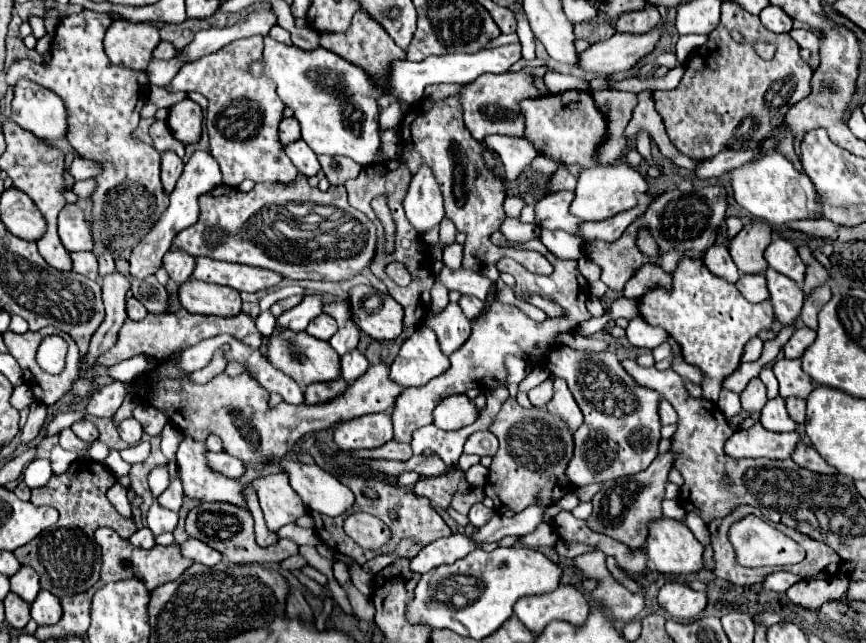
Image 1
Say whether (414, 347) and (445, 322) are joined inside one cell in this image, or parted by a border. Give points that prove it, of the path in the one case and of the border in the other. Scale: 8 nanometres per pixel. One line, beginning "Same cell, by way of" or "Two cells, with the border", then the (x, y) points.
Two cells, with the border (423, 326), (431, 327), (431, 330), (435, 331), (435, 334), (437, 335), (439, 341), (440, 349), (447, 356), (449, 356)

